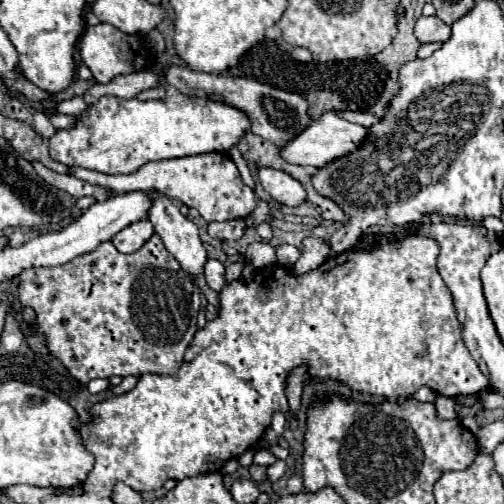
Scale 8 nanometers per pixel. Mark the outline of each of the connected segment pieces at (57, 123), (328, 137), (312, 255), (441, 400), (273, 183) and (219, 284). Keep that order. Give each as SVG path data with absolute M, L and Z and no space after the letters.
M52 115L50 121L52 121L52 125L56 129L72 129L76 125L76 117L74 115Z
M328 111L318 121L314 121L308 129L304 129L294 141L290 141L286 147L282 147L282 157L286 161L298 163L298 165L324 167L324 165L328 165L328 161L340 159L340 157L360 149L360 145L364 145L364 137L368 137L366 127L350 123L350 121L342 119L340 115L336 115L334 111Z
M308 237L308 239L304 239L304 249L300 253L300 259L294 263L292 271L294 273L310 273L312 269L318 269L324 263L328 253L330 253L330 247L326 241Z
M438 395L436 401L434 401L434 405L436 405L436 411L438 411L438 415L440 415L442 419L456 419L456 417L458 417L458 413L456 413L456 409L454 409L454 399L452 399L452 397Z
M260 167L258 177L260 177L264 191L270 193L272 199L276 199L282 205L294 207L306 199L306 191L302 183L294 179L292 175L288 175L286 171L272 169L272 167Z
M208 259L206 265L204 265L204 277L206 277L206 283L210 289L214 291L222 291L224 287L224 265L216 259Z

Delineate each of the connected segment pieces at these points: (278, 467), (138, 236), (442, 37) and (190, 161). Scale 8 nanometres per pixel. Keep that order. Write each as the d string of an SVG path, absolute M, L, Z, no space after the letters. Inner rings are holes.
M278 459L274 465L266 467L266 477L268 477L268 481L270 481L270 483L278 481L278 479L284 475L284 469L286 469L286 465L284 465L284 461L280 461L280 459Z
M142 219L142 221L136 221L136 223L124 227L120 233L116 233L116 235L112 237L112 243L114 243L114 247L116 247L120 253L134 253L134 251L138 251L152 235L154 235L154 225L152 225L148 219Z
M418 17L414 25L414 35L420 43L436 43L436 41L448 41L450 27L440 21L438 17Z
M206 153L168 161L152 161L148 165L142 165L136 173L130 175L102 175L86 169L72 169L72 173L84 181L90 181L92 185L104 185L110 187L112 191L116 189L118 193L158 189L160 193L168 195L174 201L184 203L186 207L196 207L206 221L230 221L248 217L258 207L260 201L258 193L242 181L236 165L226 153Z

